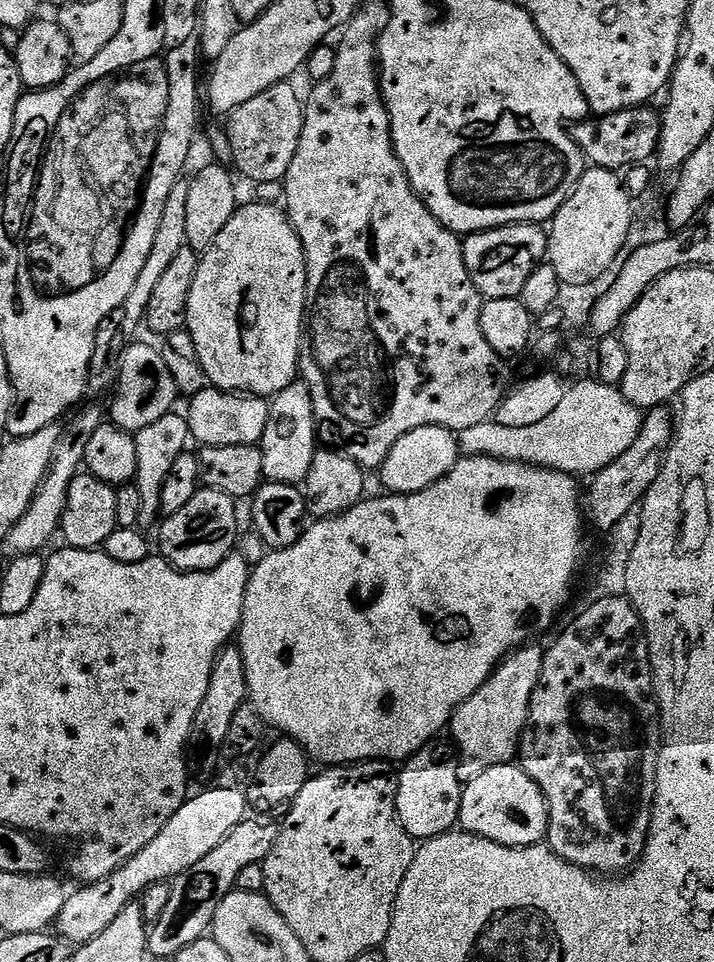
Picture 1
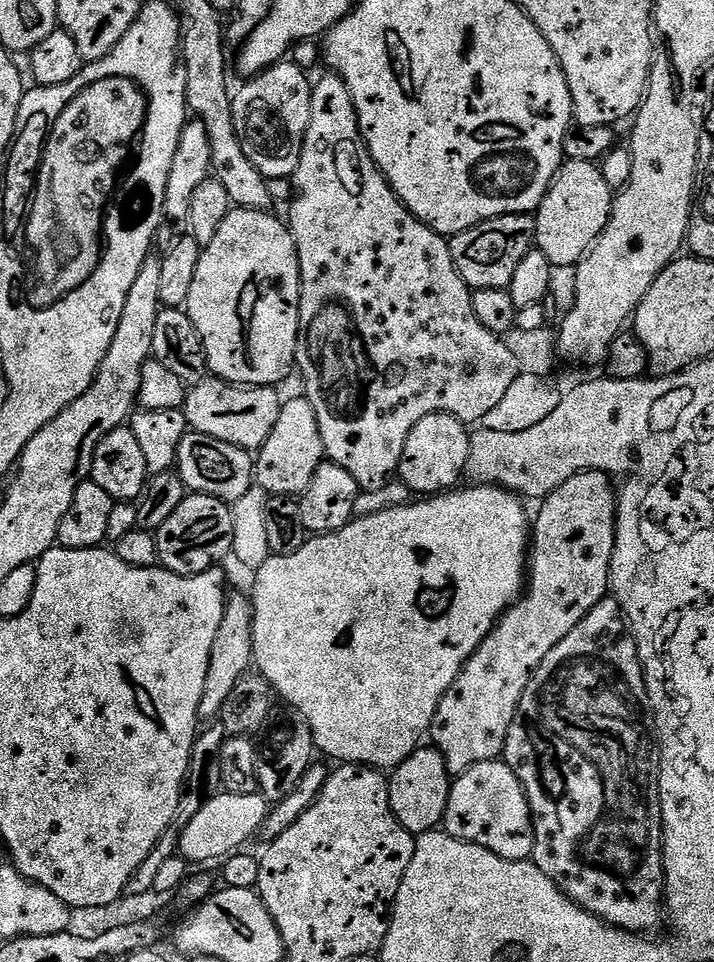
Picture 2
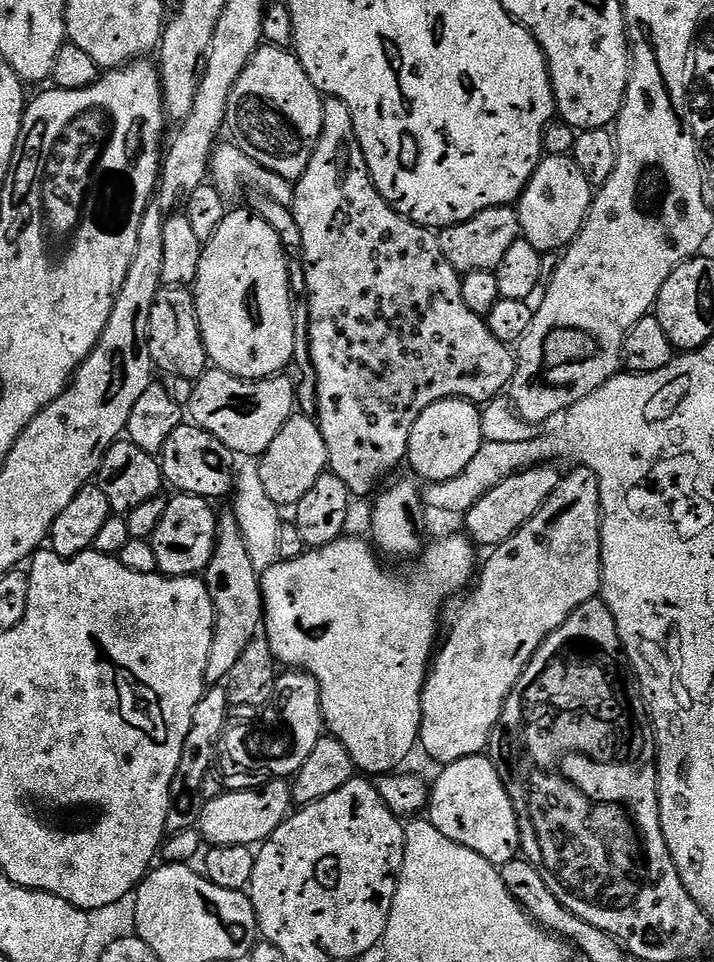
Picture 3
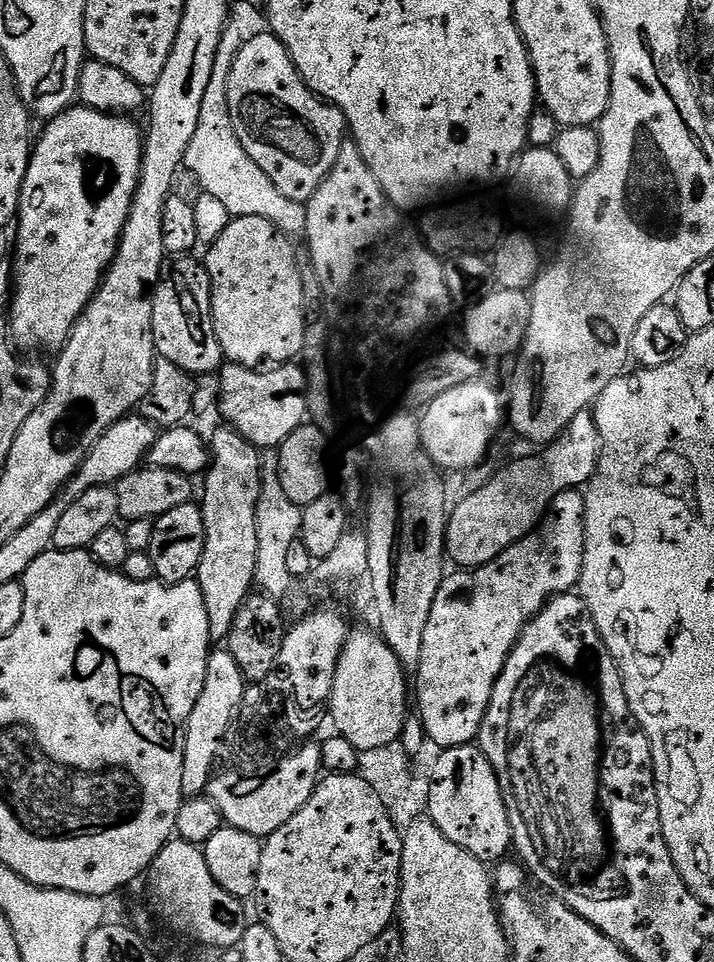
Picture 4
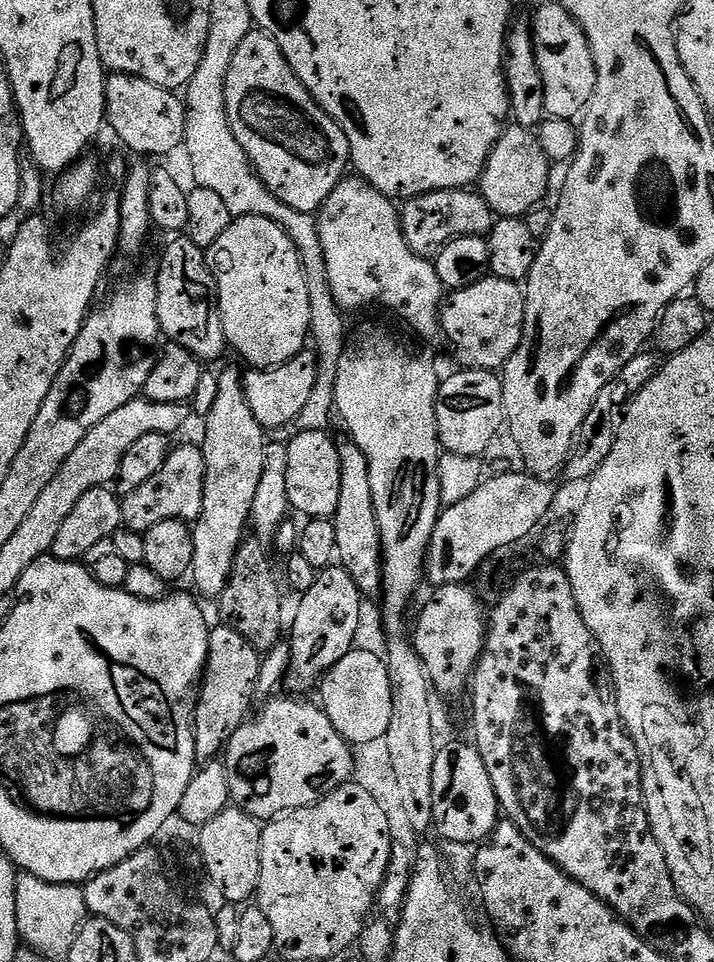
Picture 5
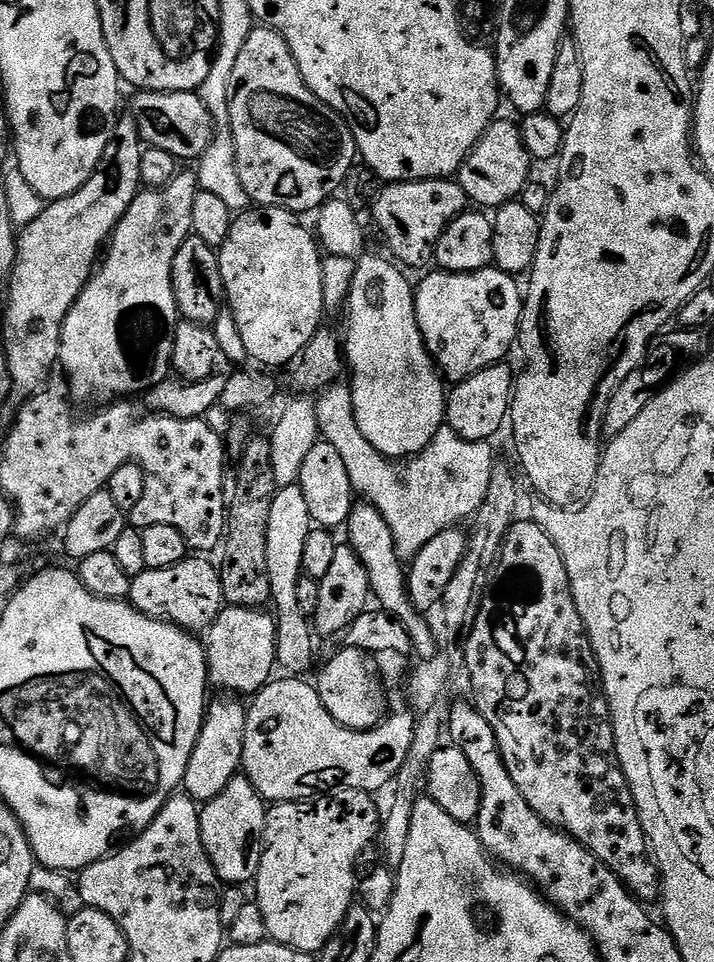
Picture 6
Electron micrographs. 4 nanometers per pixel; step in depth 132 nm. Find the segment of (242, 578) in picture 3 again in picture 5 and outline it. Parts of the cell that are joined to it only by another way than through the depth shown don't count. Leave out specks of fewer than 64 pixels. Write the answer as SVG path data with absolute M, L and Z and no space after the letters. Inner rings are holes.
M226 369L216 384L216 397L204 420L202 447L206 462L206 486L202 514L194 521L192 528L194 562L190 580L196 583L195 591L201 597L220 597L232 576L234 558L250 528L258 482L262 482L266 447L264 436L266 430L260 425L258 418L254 418L250 402L246 402L241 369Z

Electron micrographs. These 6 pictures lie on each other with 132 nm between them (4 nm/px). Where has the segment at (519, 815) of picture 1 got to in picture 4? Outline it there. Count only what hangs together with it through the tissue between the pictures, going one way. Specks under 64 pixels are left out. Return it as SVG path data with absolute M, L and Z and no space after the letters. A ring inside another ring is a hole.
M472 744L446 748L439 755L436 765L432 768L432 774L430 773L427 815L438 826L438 830L442 830L442 834L446 834L446 838L450 838L450 842L454 842L454 846L474 854L474 858L478 858L486 866L503 861L507 857L504 855L508 851L511 853L514 845L510 818L504 805L504 795L500 789L494 766L490 766L486 754Z

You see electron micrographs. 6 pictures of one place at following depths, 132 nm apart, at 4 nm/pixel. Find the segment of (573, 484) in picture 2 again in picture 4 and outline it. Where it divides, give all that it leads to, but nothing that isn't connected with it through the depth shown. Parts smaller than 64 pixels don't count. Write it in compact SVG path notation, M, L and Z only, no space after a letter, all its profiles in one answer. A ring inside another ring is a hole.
M583 491L558 494L538 527L498 554L498 558L480 568L456 570L453 576L452 573L445 575L434 598L434 606L430 606L430 622L426 622L426 634L422 634L422 658L414 670L414 704L420 707L418 718L424 727L425 737L433 740L437 749L472 744L479 737L494 686L525 626L554 597L571 593L579 585L586 542L585 514Z

